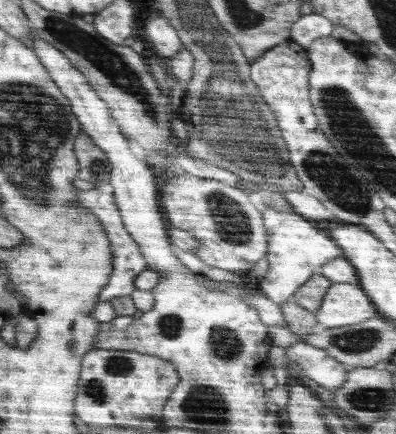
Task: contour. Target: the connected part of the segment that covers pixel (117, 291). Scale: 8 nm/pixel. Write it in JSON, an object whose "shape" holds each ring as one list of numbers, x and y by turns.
{"shape":[[95,188,91,190,79,190,78,200,74,200,76,203,81,202,85,206,85,211,93,213,104,226,108,238,110,240,111,252,111,277,107,278,107,285,101,289,97,300,99,302,111,302,118,297,130,297,131,293,136,290,137,276,148,268,147,260,143,252,140,250,140,245,129,234,127,227,124,225,123,216,120,214,120,209,116,205,116,199,114,193,109,189]]}

